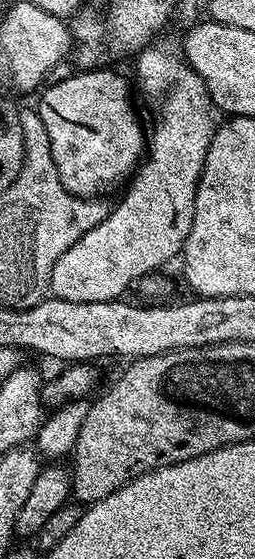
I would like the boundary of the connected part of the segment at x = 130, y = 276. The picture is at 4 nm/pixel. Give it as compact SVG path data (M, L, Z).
M152 43L139 50L139 62L135 65L139 89L145 103L145 153L140 166L132 174L123 199L111 213L92 231L69 247L53 265L50 275L50 292L56 300L67 302L105 302L118 300L124 296L125 289L159 268L163 263L175 258L182 252L189 231L192 230L193 214L196 211L196 189L203 173L209 143L216 131L211 113L211 94L204 80L191 69L186 56L171 45Z

